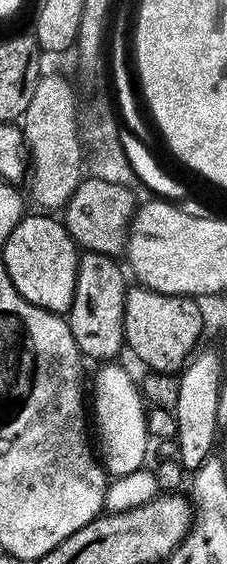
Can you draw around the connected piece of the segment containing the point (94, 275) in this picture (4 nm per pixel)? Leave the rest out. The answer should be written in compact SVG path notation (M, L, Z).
M83 252L76 268L76 290L73 294L71 311L65 319L71 328L79 351L88 361L111 362L119 351L124 351L123 311L129 281L123 277L115 256L103 252Z

